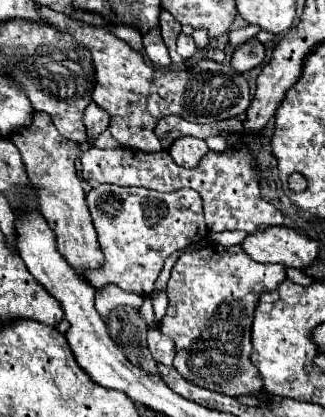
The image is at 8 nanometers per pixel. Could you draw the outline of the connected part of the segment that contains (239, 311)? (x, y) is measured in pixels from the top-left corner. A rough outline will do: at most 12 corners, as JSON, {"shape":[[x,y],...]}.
{"shape":[[239,245],[183,253],[159,325],[173,367],[229,397],[263,389],[253,305],[285,265]]}

